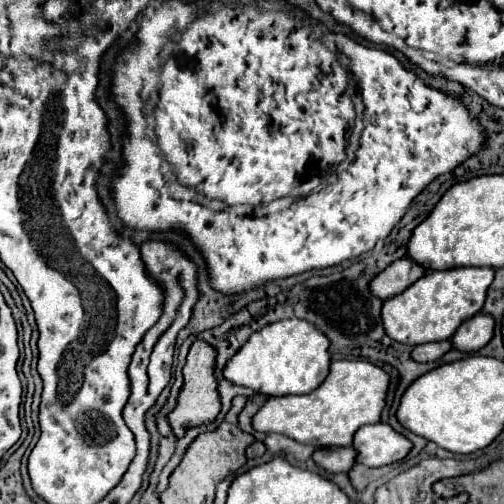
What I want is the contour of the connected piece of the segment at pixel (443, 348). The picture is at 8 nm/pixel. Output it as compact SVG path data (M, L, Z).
M441 340L441 342L431 342L431 344L419 344L413 348L413 360L417 362L435 362L439 360L445 352L453 348L451 340Z

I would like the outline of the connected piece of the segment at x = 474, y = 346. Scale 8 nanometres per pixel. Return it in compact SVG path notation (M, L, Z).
M479 312L457 328L457 332L453 336L453 344L461 352L475 352L493 338L493 330L495 330L493 316Z

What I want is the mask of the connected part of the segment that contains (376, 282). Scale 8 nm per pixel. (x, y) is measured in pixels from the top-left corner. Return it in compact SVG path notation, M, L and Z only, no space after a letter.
M411 258L395 260L391 266L387 266L381 274L377 274L371 282L371 292L379 296L381 300L393 298L395 294L403 292L407 286L417 282L425 274L423 266L413 262Z

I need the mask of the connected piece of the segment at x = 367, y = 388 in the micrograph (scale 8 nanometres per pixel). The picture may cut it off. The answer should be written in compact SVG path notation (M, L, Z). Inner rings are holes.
M337 360L321 388L305 396L269 398L255 414L253 426L259 432L285 434L301 444L313 446L351 446L353 434L365 424L377 424L385 408L389 374L367 360Z

